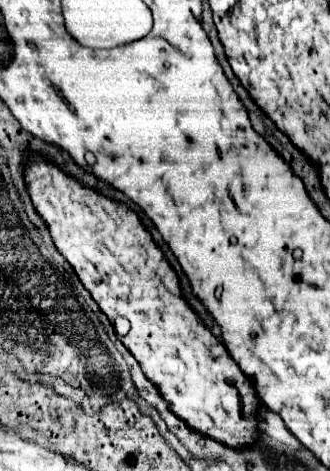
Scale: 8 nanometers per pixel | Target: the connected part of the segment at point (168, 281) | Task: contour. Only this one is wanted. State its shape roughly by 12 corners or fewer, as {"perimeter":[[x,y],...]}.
{"perimeter":[[38,157],[56,249],[186,425],[244,447],[256,391],[138,215]]}

